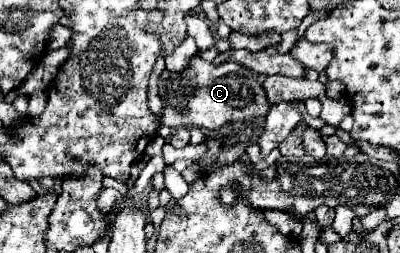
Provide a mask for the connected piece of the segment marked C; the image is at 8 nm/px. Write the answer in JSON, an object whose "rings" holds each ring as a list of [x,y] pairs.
{"rings":[[[196,52],[188,66],[182,72],[170,72],[170,78],[160,80],[158,96],[162,98],[162,124],[170,128],[206,128],[214,130],[224,124],[252,124],[256,118],[266,116],[270,104],[266,100],[266,92],[258,82],[258,74],[236,64],[212,64],[202,60],[200,52]]]}

